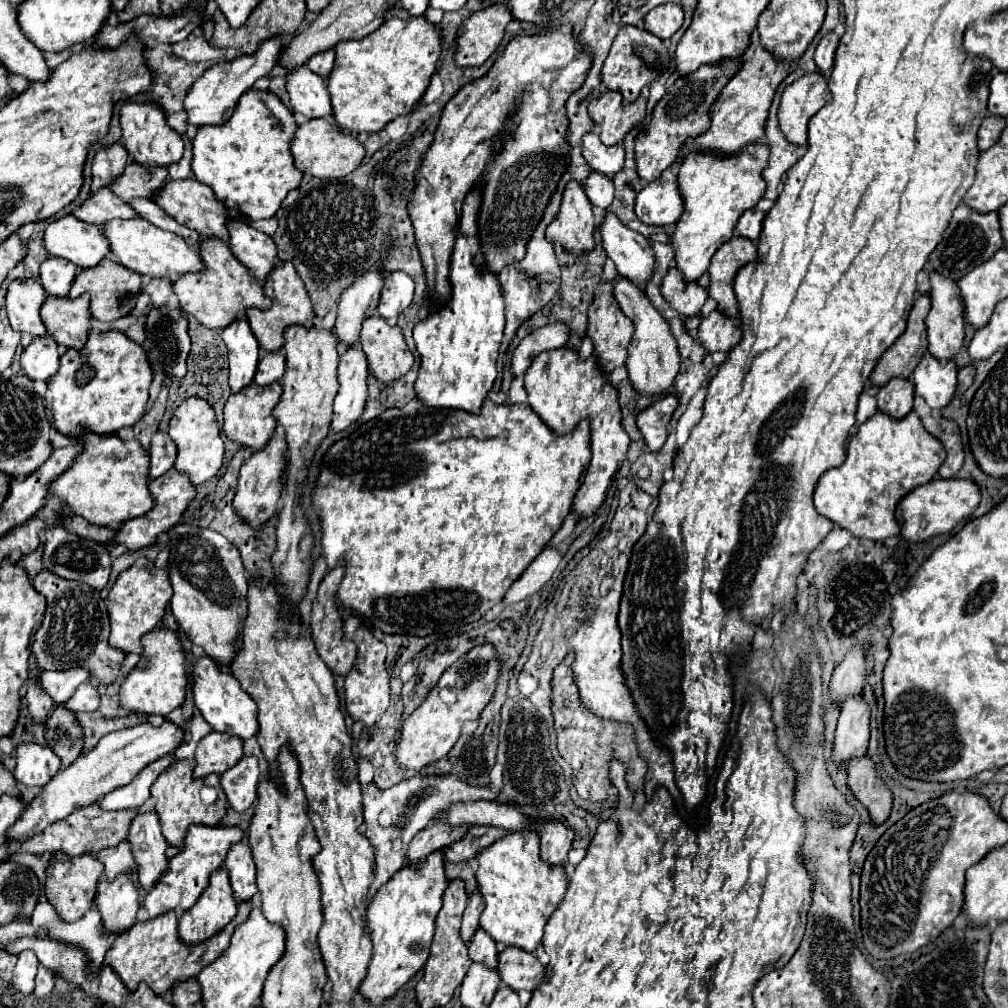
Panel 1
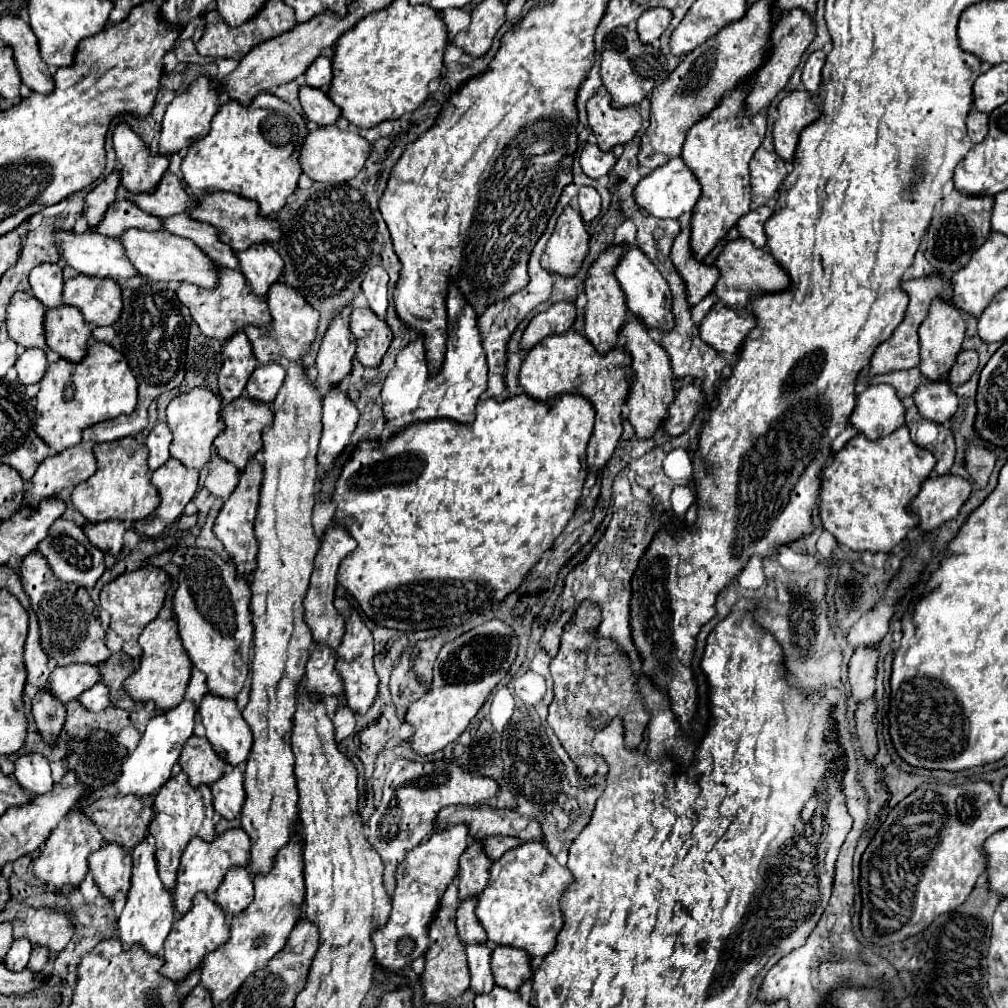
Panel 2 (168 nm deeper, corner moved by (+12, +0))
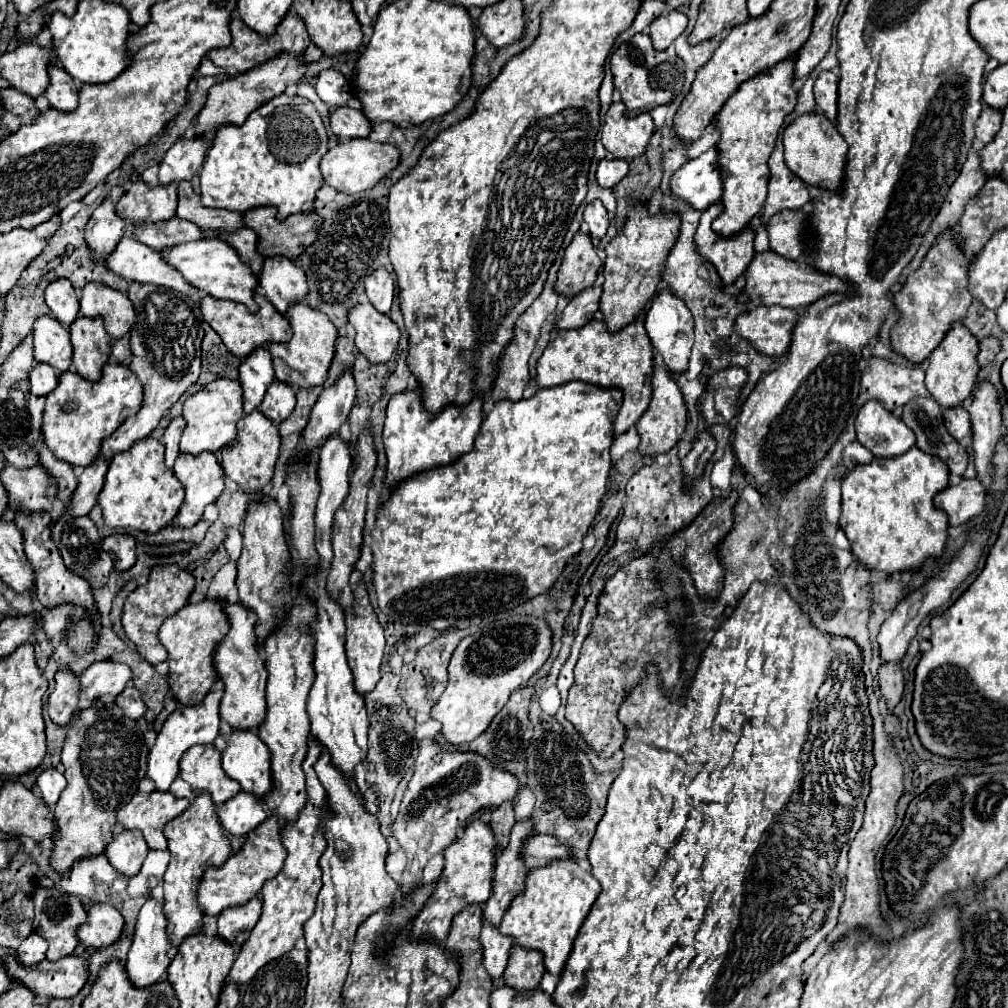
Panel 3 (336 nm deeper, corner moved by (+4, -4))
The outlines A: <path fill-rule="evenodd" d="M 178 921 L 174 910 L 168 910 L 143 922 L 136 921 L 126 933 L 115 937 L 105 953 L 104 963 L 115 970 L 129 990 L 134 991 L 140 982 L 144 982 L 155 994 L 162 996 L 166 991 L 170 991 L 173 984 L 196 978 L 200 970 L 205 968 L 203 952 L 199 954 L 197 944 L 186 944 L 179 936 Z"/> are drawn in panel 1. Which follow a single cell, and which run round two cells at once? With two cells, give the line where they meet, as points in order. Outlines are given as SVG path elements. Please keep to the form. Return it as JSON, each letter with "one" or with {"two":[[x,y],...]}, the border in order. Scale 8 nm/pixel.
{"A":"one"}

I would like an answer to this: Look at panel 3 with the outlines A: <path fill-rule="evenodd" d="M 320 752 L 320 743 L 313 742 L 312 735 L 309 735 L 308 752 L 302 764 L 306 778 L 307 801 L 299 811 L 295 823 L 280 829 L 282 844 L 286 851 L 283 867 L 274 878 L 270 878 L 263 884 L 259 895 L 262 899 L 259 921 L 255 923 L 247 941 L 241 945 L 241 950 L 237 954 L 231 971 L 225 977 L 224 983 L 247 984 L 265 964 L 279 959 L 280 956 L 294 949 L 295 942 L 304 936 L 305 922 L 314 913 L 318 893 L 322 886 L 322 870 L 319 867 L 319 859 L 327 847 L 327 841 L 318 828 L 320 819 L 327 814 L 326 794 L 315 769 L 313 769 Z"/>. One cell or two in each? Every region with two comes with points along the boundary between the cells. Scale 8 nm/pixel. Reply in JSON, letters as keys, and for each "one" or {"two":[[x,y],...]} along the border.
{"A":"one"}

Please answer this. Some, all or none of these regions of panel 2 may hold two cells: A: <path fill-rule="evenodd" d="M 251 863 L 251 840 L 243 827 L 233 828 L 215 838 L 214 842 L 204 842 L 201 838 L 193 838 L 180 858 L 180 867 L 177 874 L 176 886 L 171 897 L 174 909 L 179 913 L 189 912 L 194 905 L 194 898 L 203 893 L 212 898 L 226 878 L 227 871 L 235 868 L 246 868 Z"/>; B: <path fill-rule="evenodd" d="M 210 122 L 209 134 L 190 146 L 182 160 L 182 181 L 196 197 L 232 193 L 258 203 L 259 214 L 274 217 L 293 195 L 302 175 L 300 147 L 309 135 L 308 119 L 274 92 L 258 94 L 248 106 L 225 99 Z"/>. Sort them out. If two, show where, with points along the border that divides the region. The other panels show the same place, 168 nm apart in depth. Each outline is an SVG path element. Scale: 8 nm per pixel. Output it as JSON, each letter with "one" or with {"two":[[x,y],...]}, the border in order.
{"A":"one","B":"one"}

